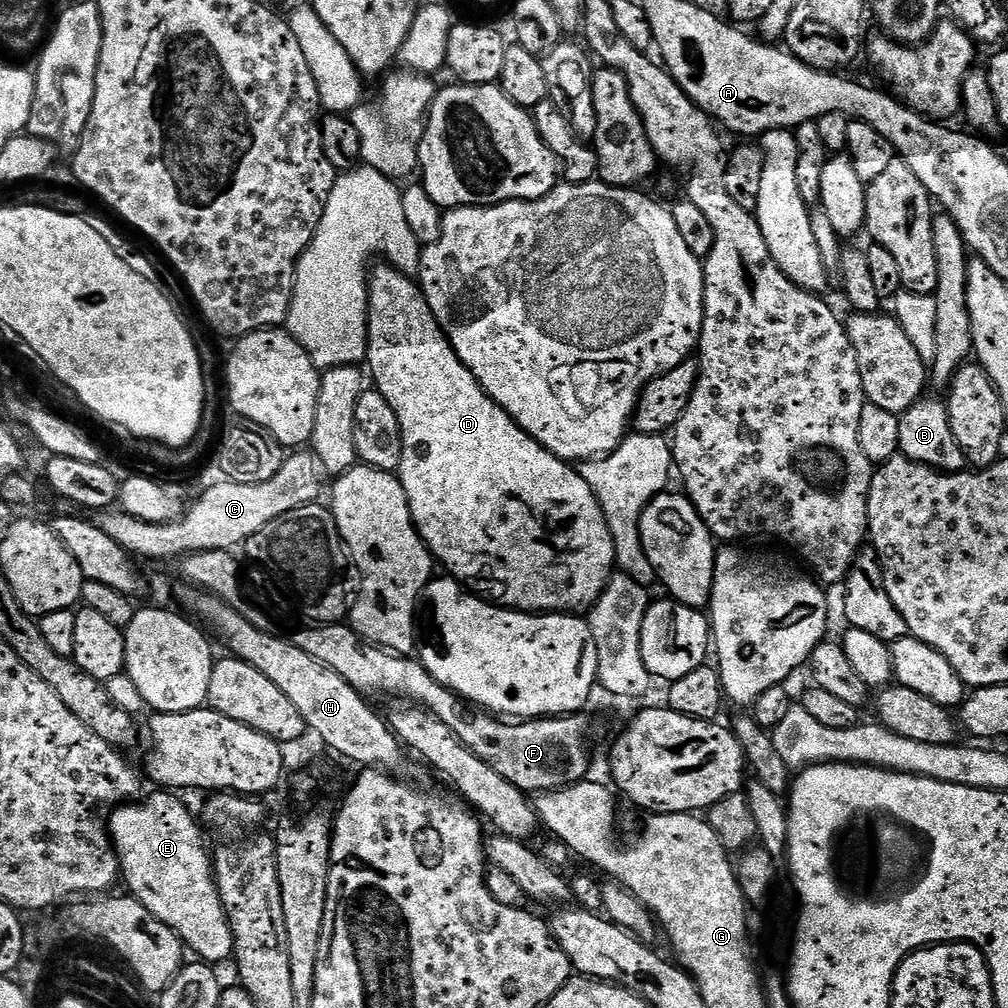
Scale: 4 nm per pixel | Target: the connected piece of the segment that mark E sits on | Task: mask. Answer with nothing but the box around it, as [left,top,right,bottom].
[106,790,235,962]

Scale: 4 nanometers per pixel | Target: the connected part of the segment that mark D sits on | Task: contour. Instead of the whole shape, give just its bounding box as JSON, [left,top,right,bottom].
[366,262,616,614]

